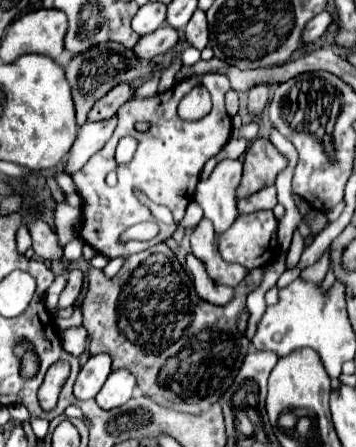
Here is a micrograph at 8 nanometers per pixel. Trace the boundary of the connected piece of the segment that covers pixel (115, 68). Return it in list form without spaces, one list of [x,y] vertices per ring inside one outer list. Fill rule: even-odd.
[[[111,41],[93,47],[83,55],[77,55],[65,67],[67,81],[71,83],[71,89],[73,89],[73,99],[75,99],[75,109],[77,109],[77,125],[83,125],[87,121],[87,113],[93,107],[93,103],[97,99],[101,99],[103,93],[109,93],[115,85],[119,85],[119,83],[139,85],[153,73],[161,73],[161,71],[163,69],[157,67],[153,61],[139,61],[131,49],[125,49],[123,45],[111,43]]]

